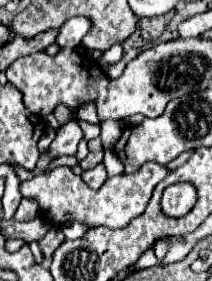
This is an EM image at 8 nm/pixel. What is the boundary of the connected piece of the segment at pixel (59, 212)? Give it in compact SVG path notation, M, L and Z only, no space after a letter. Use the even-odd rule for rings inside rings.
M147 162L135 174L119 174L107 178L107 182L99 190L91 190L81 176L73 174L69 166L57 166L47 174L37 174L31 180L21 182L19 190L23 198L37 200L43 216L53 226L67 226L71 222L81 222L85 226L107 226L107 228L123 228L133 218L143 214L147 202L151 200L153 188L169 174L167 166Z

